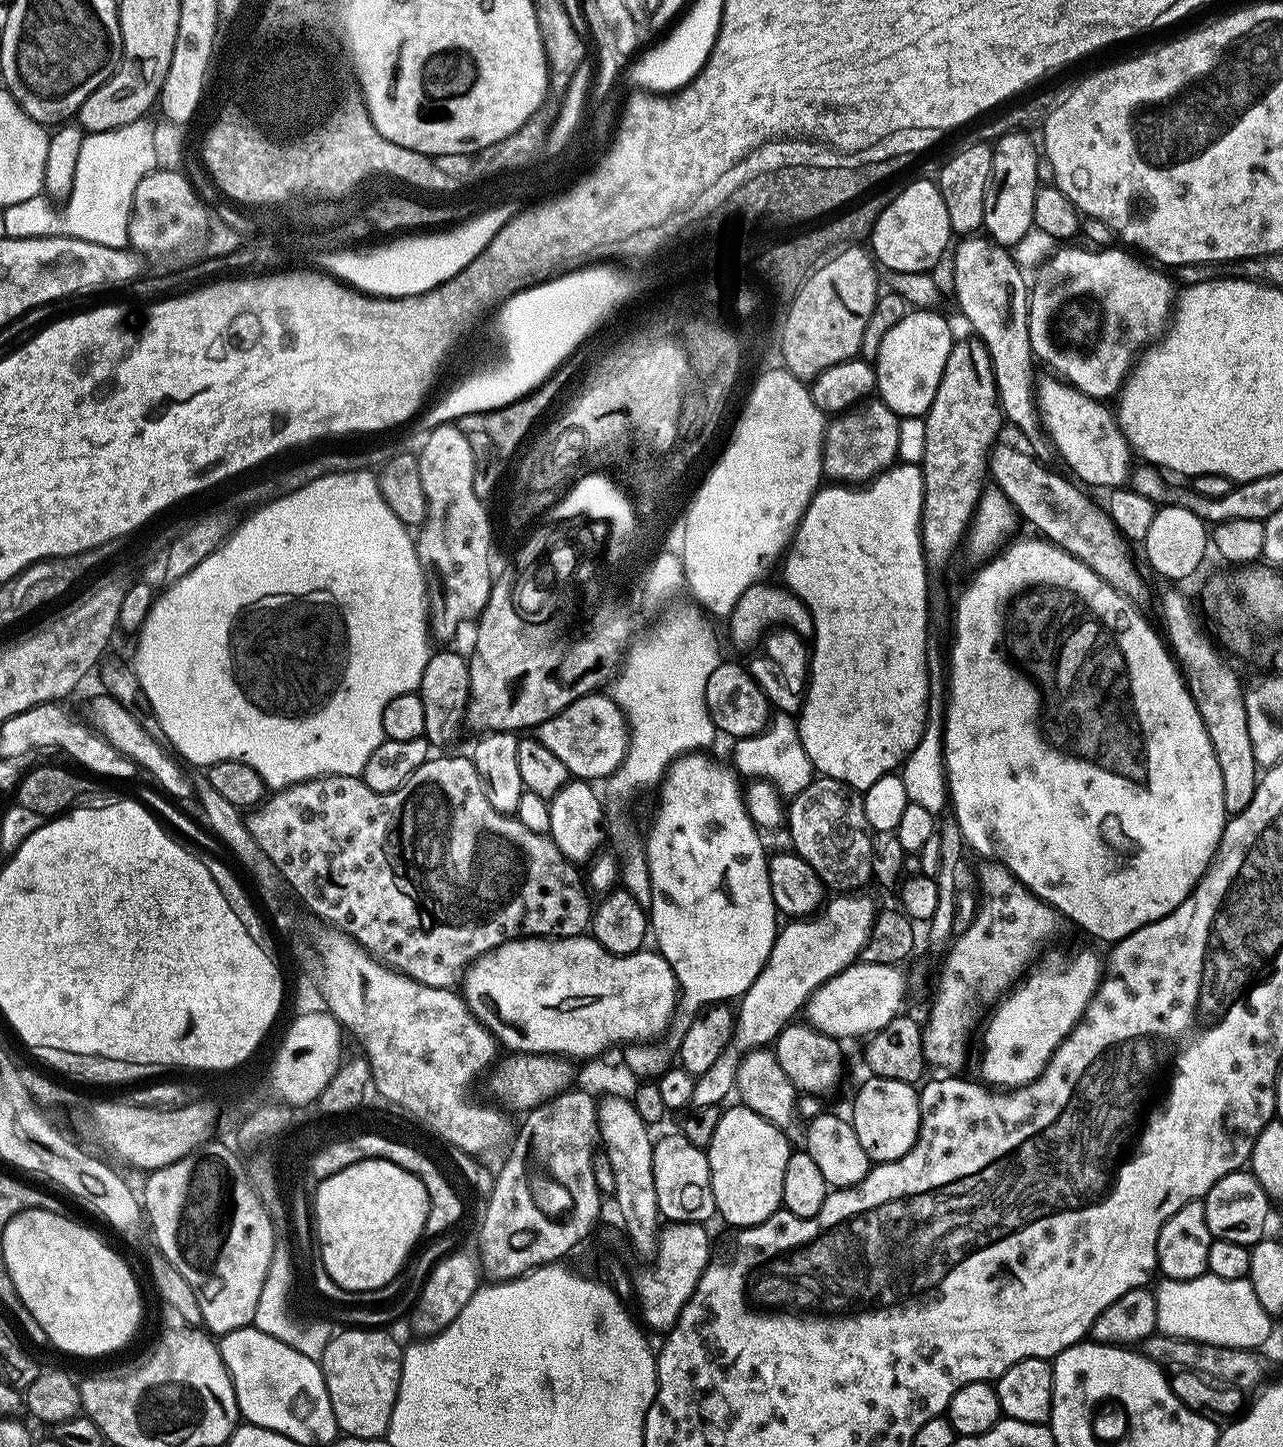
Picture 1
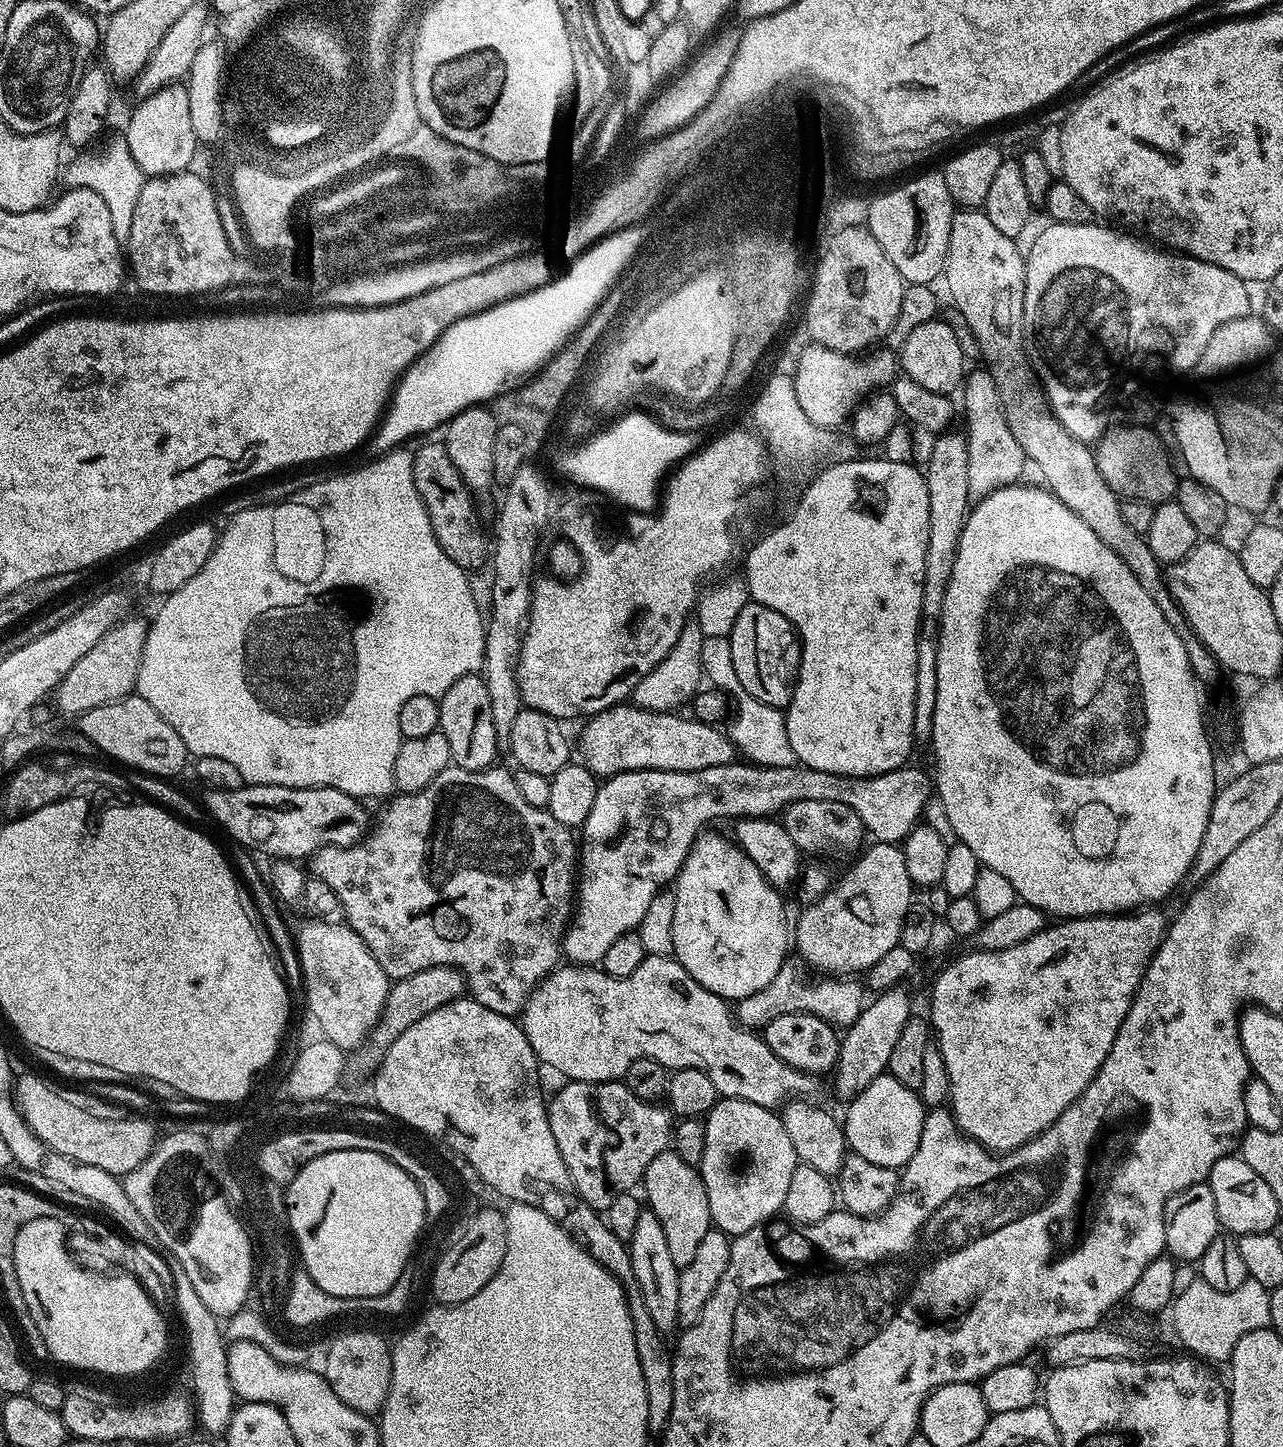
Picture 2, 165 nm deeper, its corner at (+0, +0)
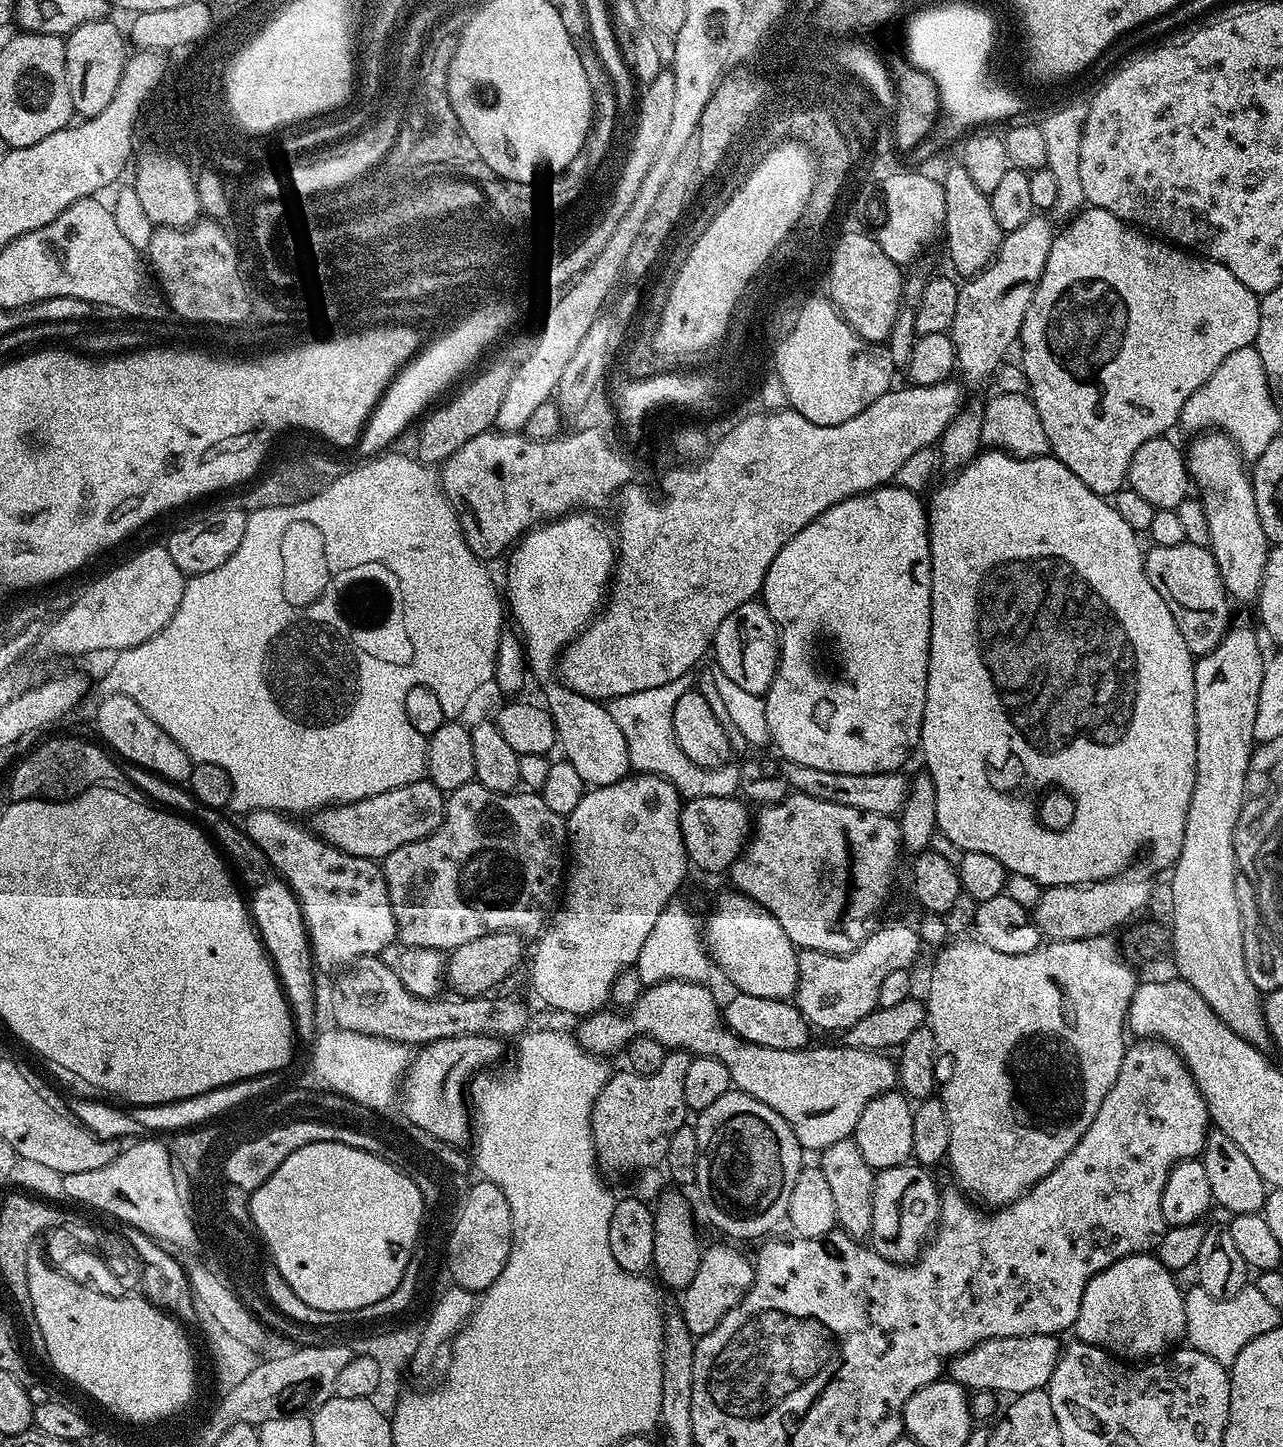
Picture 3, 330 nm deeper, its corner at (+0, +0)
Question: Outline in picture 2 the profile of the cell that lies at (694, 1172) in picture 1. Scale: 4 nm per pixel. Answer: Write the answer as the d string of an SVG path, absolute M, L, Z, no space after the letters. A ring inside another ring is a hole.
M665 1150L647 1166L642 1181L643 1188L649 1209L663 1224L674 1264L679 1269L685 1268L694 1260L702 1238L712 1228L709 1199L699 1171L693 1165L683 1162L682 1158L678 1158L676 1152Z

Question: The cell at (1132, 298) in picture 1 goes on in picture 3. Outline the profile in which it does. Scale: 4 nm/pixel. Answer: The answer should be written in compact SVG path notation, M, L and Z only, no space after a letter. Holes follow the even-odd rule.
M1085 207L1079 214L1073 216L1068 224L1061 227L1059 231L1053 235L1052 245L1050 246L1050 254L1046 258L1046 266L1042 270L1042 278L1038 282L1038 286L1034 290L1034 298L1030 298L1030 306L1026 306L1026 318L1022 322L1022 330L1018 341L1018 352L1020 348L1019 363L1023 367L1025 378L1028 380L1028 392L1030 399L1037 408L1039 417L1042 420L1042 427L1046 432L1046 438L1049 439L1051 455L1062 462L1062 466L1066 466L1066 470L1070 470L1070 474L1075 474L1078 478L1082 478L1082 482L1086 482L1086 486L1090 486L1090 490L1094 490L1094 494L1111 498L1125 487L1128 471L1130 470L1130 462L1134 458L1134 454L1138 450L1138 446L1142 446L1142 442L1150 442L1155 436L1162 436L1171 433L1171 428L1177 427L1182 410L1186 406L1186 402L1193 396L1202 385L1210 378L1210 374L1214 374L1214 370L1218 370L1218 366L1222 366L1222 362L1226 362L1226 358L1230 358L1230 354L1234 354L1234 350L1242 350L1251 347L1257 338L1258 324L1261 322L1259 295L1250 291L1246 286L1242 286L1242 282L1238 282L1238 278L1234 278L1234 274L1230 274L1230 270L1226 270L1226 266L1222 266L1218 262L1209 260L1199 254L1193 254L1191 251L1185 250L1179 246L1173 246L1171 243L1165 242L1160 238L1149 238L1143 231L1137 230L1135 227L1129 226L1123 220L1118 219L1114 214L1110 214L1101 208Z

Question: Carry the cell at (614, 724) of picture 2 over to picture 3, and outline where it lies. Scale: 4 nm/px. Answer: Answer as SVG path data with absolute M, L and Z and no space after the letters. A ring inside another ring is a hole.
M789 763L786 779L789 789L822 798L822 802L838 802L838 806L854 806L854 810L895 817L907 801L909 777L900 772L878 774L842 774L834 770L814 770L814 766Z

